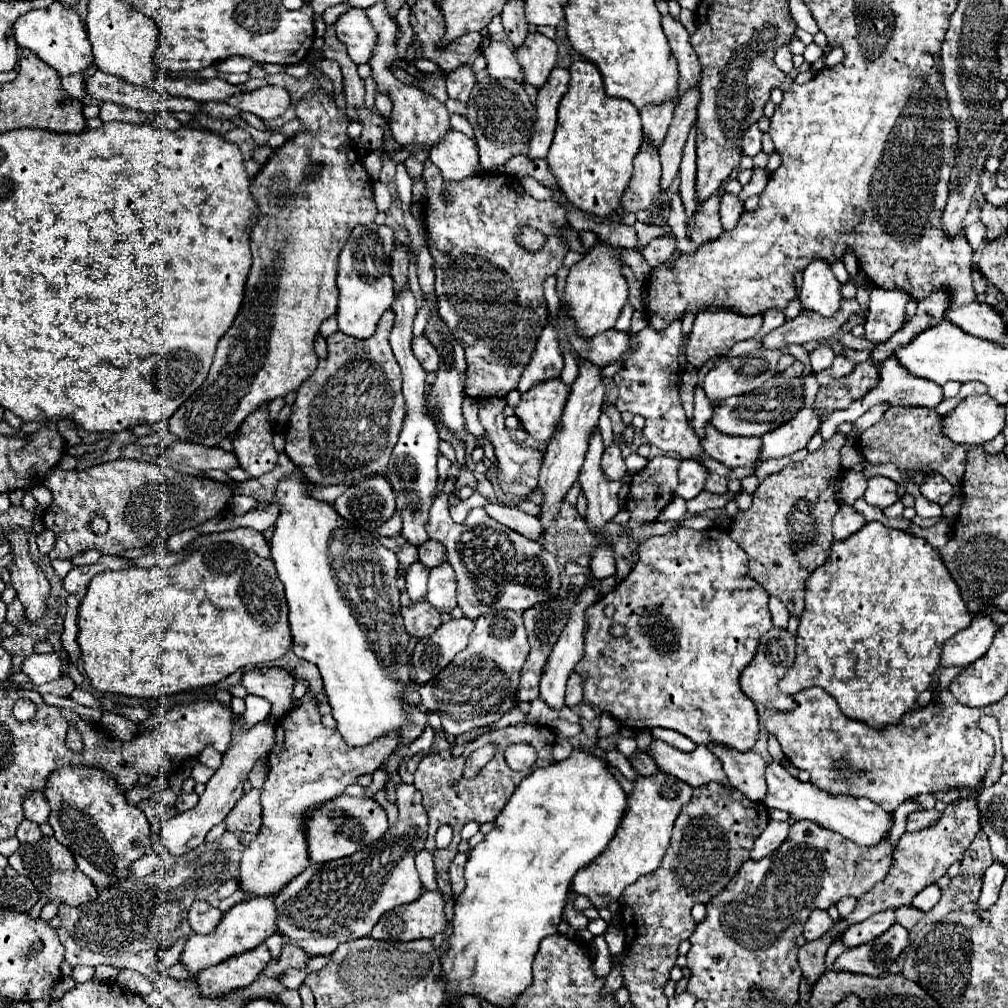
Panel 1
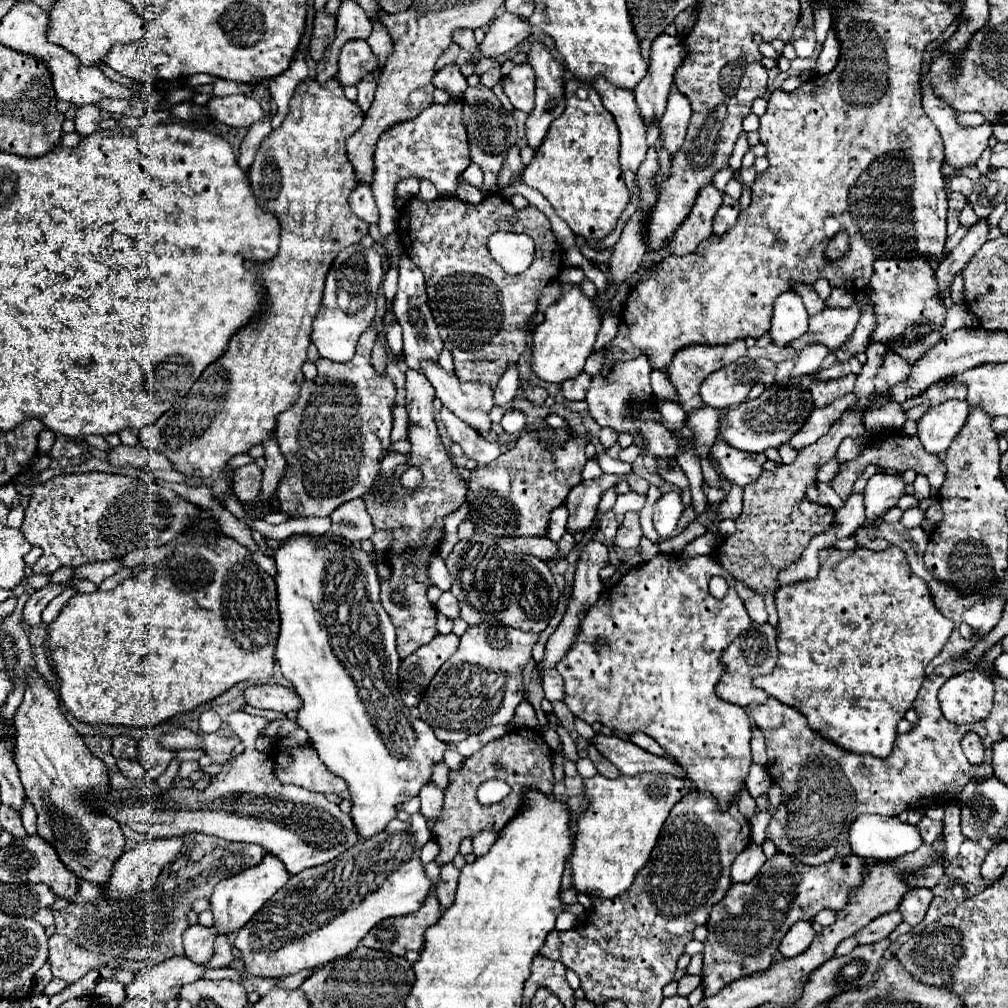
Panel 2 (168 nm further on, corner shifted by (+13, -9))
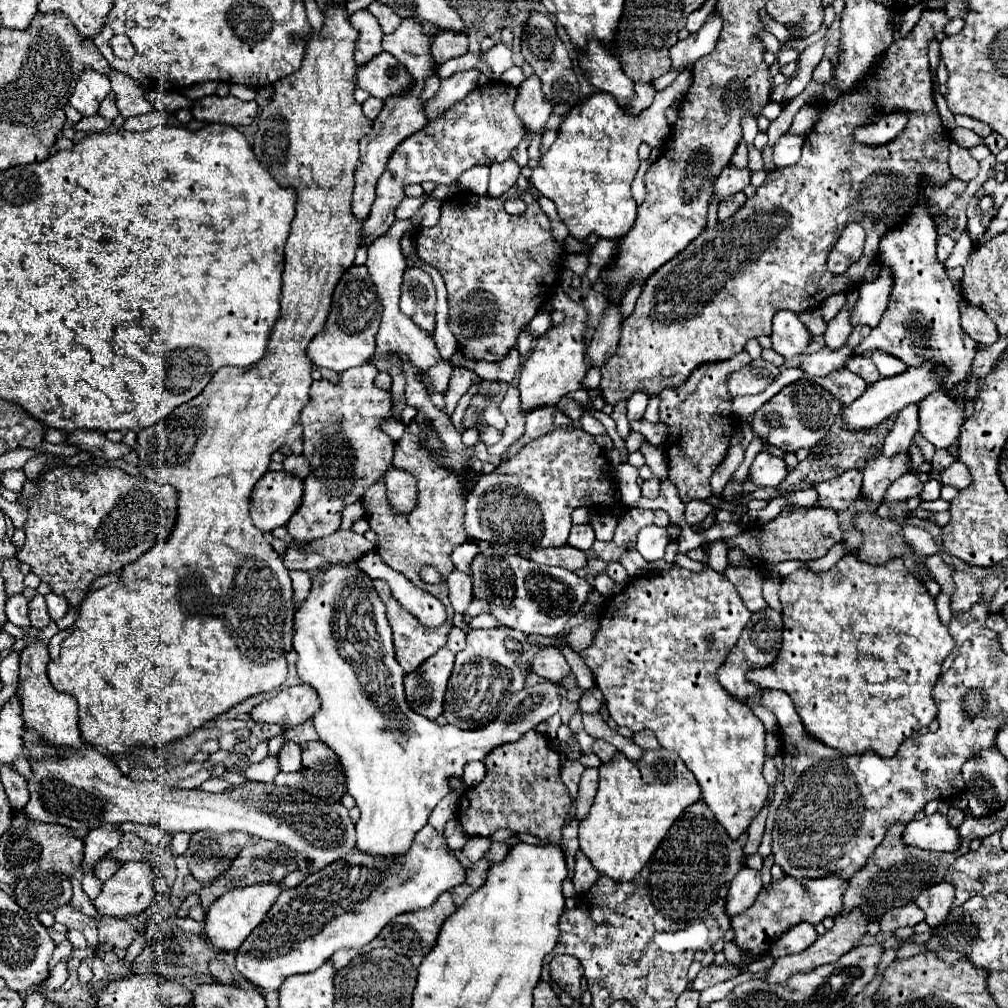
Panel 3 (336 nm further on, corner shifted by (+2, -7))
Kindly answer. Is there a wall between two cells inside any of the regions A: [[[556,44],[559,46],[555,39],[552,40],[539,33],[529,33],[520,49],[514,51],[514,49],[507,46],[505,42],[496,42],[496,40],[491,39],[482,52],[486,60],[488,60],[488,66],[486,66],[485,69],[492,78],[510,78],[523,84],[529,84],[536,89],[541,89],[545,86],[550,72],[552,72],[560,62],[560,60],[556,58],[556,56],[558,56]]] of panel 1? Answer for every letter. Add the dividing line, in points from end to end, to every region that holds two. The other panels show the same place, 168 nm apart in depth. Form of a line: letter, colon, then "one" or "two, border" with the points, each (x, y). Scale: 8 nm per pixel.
A: two, border (515, 51), (514, 55), (521, 69), (523, 82)

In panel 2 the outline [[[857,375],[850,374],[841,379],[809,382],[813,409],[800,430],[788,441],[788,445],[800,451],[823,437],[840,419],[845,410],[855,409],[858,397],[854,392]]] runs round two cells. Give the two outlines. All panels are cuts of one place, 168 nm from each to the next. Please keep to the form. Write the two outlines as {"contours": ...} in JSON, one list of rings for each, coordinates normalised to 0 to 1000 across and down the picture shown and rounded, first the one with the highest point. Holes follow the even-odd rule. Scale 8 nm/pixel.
{"contours":[[[[843,371],[834,376],[803,379],[807,404],[814,405],[823,402],[827,396],[847,389],[849,376],[850,372]]],[[[845,389],[827,396],[823,402],[807,405],[802,414],[799,415],[799,419],[795,422],[794,427],[791,427],[790,431],[783,436],[782,441],[794,447],[794,445],[811,438],[813,435],[822,428],[825,422],[829,421],[838,407],[850,404],[848,397],[851,400],[851,394],[848,389]]]]}

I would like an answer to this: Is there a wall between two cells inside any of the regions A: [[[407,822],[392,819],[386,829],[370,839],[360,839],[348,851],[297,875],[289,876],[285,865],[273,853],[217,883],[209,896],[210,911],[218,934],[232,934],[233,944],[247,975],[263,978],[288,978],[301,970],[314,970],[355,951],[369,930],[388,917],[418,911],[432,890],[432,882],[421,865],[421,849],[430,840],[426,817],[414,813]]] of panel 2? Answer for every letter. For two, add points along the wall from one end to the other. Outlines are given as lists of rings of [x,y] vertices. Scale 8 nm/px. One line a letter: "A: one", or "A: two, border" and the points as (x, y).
A: two, border (290, 876), (282, 887), (233, 935)

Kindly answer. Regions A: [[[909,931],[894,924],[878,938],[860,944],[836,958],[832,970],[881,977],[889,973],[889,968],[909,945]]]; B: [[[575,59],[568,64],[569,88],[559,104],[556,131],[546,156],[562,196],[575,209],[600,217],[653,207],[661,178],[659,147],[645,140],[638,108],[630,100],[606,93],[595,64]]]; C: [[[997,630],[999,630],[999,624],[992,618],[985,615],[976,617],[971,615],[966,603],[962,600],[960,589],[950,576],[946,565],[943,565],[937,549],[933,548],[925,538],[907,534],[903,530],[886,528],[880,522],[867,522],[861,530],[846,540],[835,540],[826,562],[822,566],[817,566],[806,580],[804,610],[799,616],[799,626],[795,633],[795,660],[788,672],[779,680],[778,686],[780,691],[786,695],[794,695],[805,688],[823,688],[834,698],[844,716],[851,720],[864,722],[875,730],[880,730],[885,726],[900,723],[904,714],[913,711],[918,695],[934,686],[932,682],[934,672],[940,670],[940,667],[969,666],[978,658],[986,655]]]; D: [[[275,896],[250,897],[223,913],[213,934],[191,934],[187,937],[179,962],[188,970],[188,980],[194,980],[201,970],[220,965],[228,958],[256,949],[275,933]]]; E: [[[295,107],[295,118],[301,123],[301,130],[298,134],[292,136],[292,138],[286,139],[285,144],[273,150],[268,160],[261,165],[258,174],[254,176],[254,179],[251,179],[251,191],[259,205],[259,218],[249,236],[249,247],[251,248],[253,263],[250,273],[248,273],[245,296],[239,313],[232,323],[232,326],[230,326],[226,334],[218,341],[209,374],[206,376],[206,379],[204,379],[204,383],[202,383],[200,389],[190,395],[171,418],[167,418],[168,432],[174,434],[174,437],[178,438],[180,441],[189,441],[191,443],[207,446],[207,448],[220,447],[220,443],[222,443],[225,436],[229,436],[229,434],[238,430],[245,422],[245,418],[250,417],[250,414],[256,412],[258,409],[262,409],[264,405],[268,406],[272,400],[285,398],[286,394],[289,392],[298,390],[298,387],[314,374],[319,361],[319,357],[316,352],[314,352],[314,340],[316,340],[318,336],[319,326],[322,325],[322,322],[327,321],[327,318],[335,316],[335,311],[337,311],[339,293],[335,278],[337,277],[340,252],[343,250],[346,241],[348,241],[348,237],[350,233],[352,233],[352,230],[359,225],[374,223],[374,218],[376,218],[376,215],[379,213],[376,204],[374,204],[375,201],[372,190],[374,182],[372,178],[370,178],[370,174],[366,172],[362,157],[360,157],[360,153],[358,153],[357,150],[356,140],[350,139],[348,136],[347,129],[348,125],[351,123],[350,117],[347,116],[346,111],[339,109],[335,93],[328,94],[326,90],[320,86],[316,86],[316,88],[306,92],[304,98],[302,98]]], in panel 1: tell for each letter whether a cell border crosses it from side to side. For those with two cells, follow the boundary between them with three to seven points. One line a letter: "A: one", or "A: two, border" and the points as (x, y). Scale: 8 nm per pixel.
A: one
B: two, border (644, 138), (632, 161), (632, 175), (621, 196), (621, 209)
C: two, border (973, 617), (967, 626), (957, 631), (943, 644), (939, 659), (940, 666)
D: one
E: one

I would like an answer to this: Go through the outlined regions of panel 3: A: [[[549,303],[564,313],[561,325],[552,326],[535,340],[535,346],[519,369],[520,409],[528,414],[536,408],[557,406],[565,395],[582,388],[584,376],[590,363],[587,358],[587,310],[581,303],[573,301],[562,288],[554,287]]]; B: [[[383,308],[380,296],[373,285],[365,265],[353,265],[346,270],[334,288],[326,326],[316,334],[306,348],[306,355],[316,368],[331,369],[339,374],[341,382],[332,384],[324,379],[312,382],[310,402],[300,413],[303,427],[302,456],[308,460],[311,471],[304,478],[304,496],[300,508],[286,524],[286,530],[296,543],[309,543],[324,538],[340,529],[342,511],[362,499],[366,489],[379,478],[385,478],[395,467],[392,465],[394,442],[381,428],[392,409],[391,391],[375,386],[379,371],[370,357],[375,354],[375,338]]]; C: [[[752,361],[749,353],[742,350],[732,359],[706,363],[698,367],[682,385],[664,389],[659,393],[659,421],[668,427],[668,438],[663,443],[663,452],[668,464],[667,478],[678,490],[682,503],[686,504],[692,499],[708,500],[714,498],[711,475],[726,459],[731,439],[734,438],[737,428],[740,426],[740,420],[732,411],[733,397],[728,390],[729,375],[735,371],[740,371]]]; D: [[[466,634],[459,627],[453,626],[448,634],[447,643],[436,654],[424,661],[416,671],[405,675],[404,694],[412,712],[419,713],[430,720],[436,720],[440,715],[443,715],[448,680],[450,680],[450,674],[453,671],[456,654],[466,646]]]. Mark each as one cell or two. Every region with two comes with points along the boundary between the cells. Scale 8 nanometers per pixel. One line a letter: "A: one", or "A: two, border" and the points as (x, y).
A: one
B: two, border (369, 362), (347, 368), (339, 374)
C: one
D: one

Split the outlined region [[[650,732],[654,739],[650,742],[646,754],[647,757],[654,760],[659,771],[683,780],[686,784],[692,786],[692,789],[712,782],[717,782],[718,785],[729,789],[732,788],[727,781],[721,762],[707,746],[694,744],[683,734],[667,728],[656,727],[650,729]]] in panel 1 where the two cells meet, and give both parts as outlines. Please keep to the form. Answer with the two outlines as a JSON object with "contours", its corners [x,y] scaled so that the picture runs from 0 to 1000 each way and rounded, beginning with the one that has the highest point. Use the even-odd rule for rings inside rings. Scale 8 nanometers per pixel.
{"contours":[[[[651,721],[645,723],[645,726],[649,733],[657,734],[657,736],[661,736],[661,738],[665,738],[665,740],[673,742],[673,744],[686,746],[686,744],[688,744],[691,739],[681,732],[681,730],[679,730],[678,728],[674,728],[674,726],[666,723]]],[[[648,733],[641,744],[642,751],[649,754],[654,765],[666,768],[678,774],[688,782],[711,776],[725,783],[715,756],[701,740],[690,739],[688,744],[681,746]]]]}

